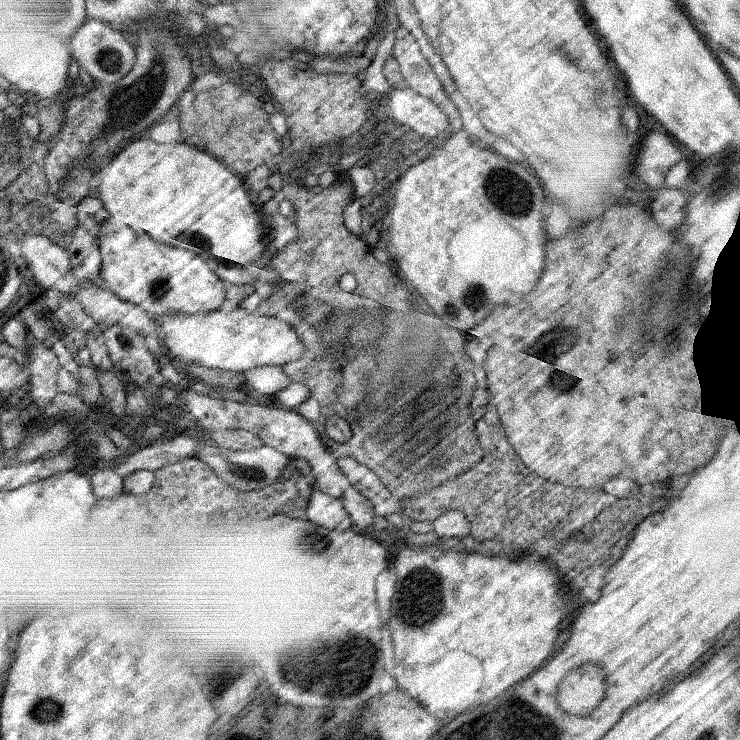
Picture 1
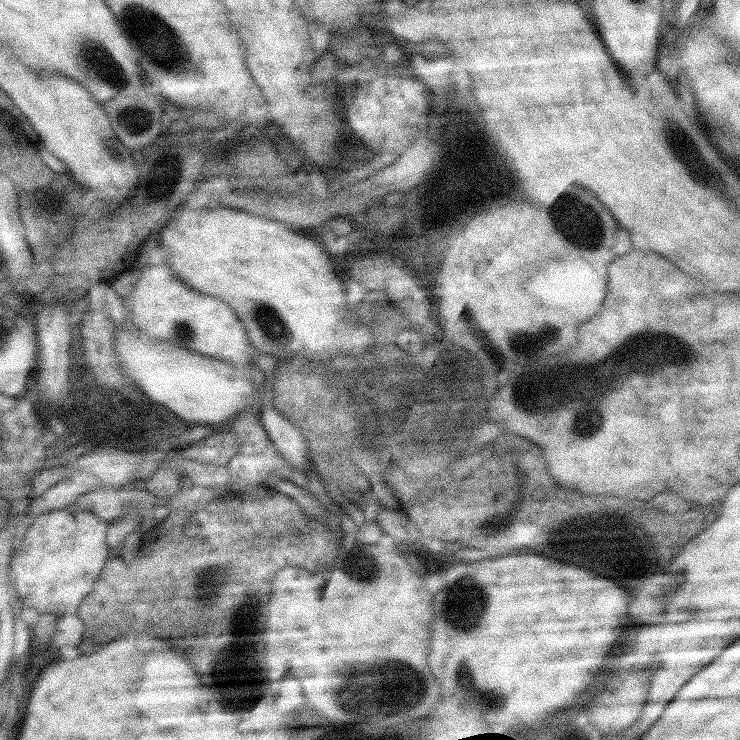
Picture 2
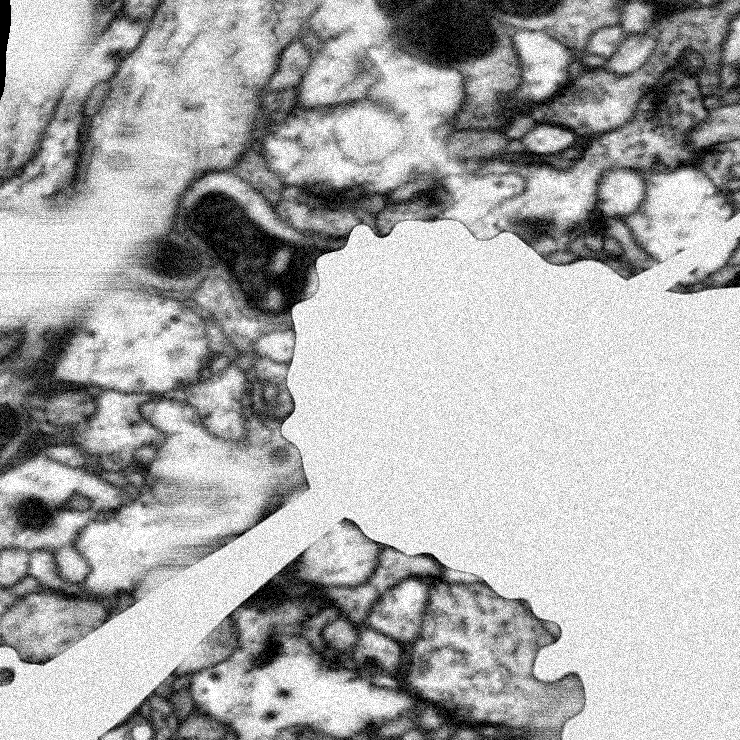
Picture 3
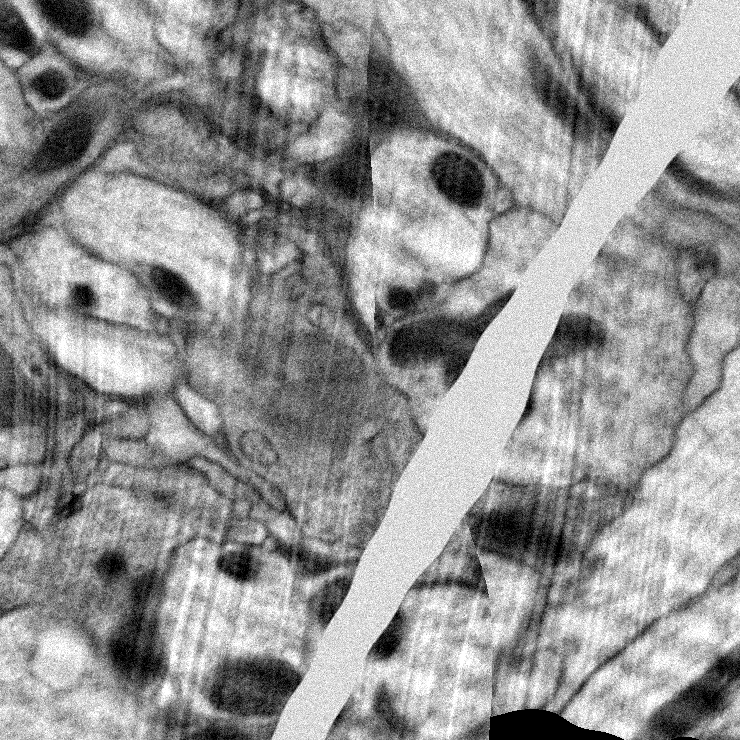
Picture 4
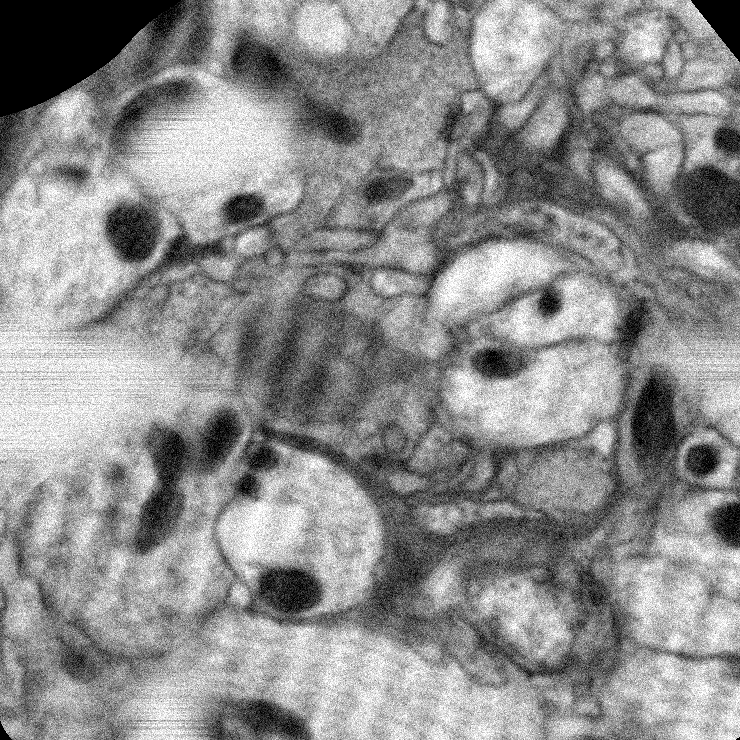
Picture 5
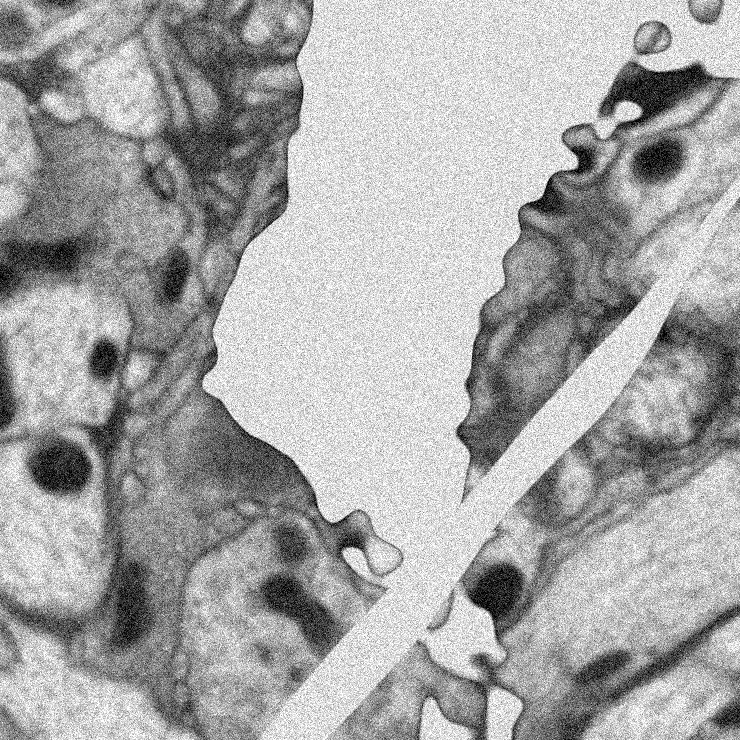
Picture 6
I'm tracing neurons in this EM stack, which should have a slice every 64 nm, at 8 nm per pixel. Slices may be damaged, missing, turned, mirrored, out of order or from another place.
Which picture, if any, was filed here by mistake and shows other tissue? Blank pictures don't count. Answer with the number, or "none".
3

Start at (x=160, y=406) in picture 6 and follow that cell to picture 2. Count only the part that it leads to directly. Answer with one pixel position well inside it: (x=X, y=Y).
(x=257, y=459)

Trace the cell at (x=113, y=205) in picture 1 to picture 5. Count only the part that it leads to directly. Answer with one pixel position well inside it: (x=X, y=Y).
(x=523, y=398)

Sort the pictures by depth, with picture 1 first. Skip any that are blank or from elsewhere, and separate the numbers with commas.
1, 6, 5, 4, 2

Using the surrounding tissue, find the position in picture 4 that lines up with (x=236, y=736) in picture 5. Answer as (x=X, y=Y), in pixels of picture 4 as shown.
(x=578, y=88)

